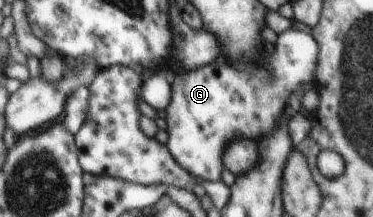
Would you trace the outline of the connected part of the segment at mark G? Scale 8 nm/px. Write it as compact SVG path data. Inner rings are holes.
M288 29L277 40L275 52L265 54L265 60L261 66L253 64L227 64L223 62L211 62L203 68L187 70L173 76L172 99L166 108L168 123L167 148L175 157L175 160L195 177L201 180L221 181L223 172L223 153L230 140L237 137L247 137L257 142L259 136L271 132L275 126L279 114L283 112L283 106L287 102L287 96L297 90L303 83L314 82L314 72L318 61L319 45L315 37L303 30Z

